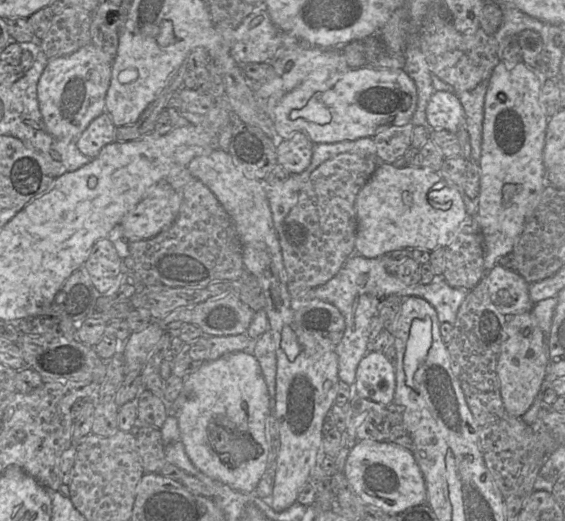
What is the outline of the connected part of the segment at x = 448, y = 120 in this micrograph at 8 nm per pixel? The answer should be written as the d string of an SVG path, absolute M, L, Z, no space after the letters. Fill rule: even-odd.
M435 91L426 106L426 118L429 129L445 129L455 134L465 127L464 109L452 92Z

